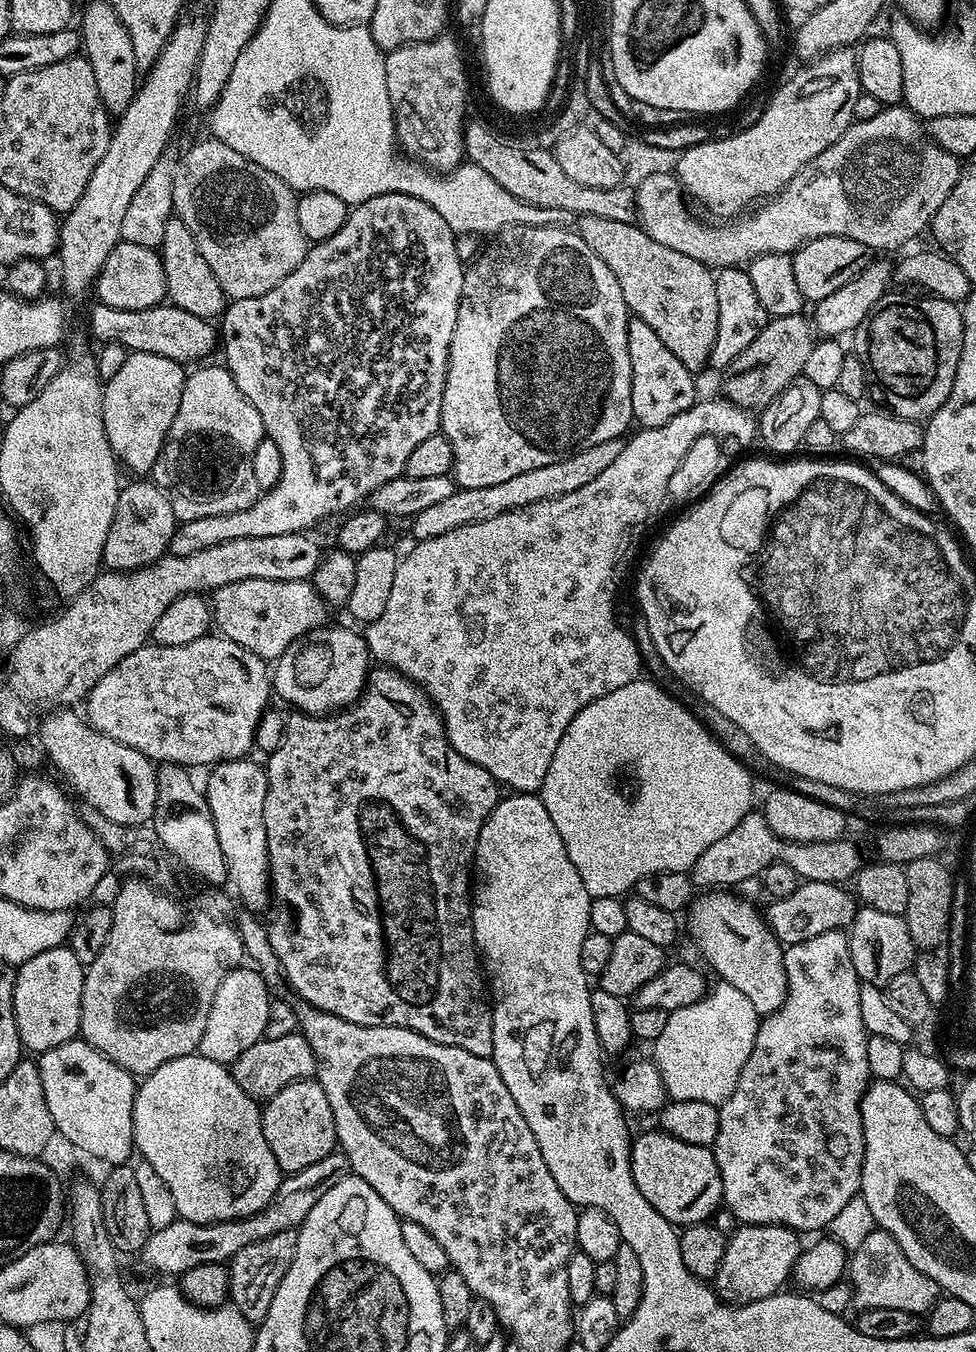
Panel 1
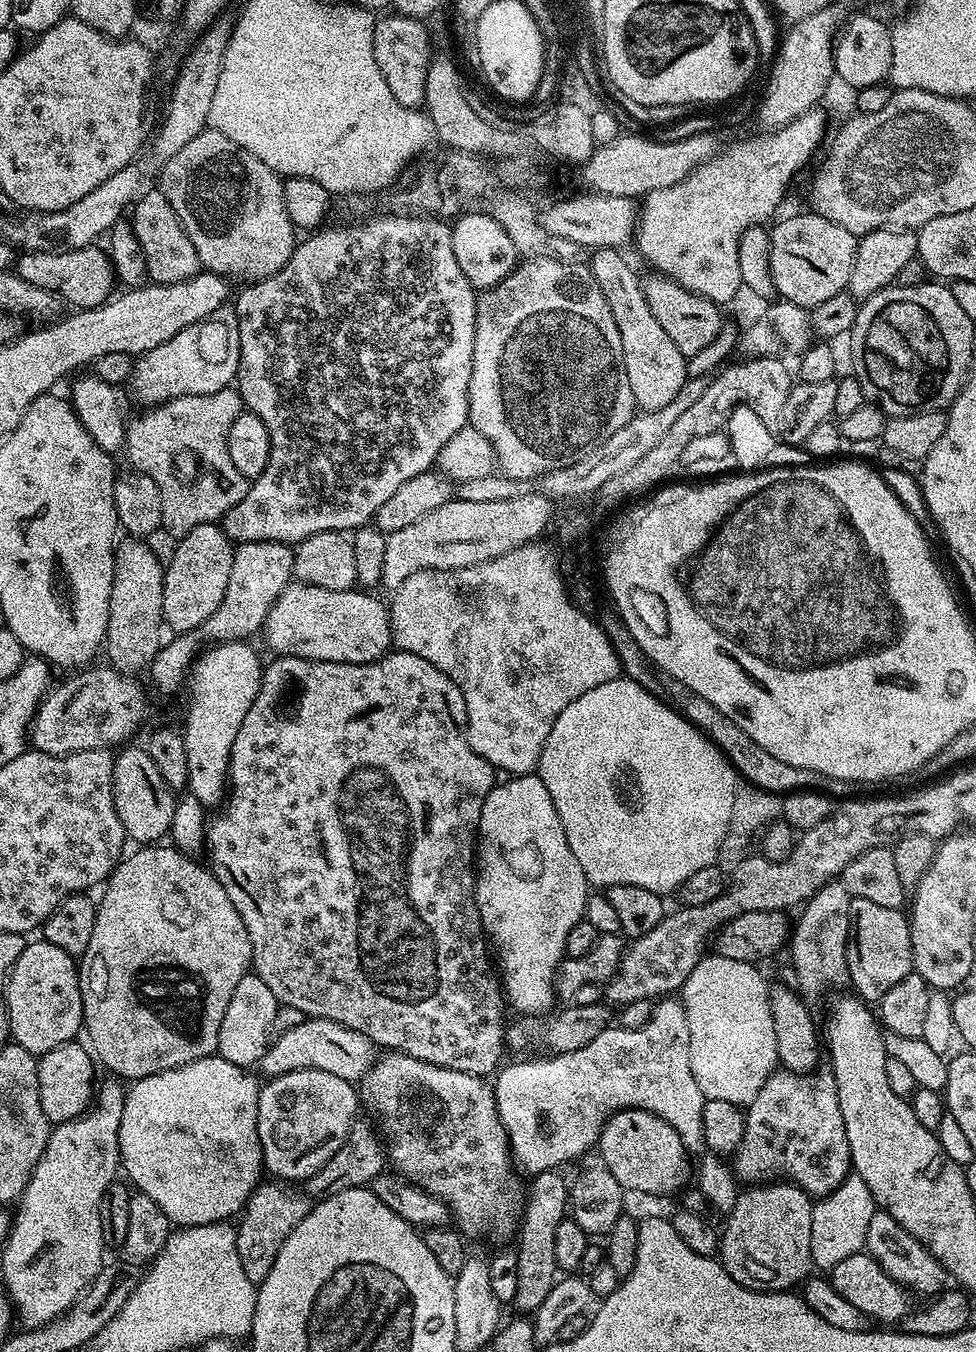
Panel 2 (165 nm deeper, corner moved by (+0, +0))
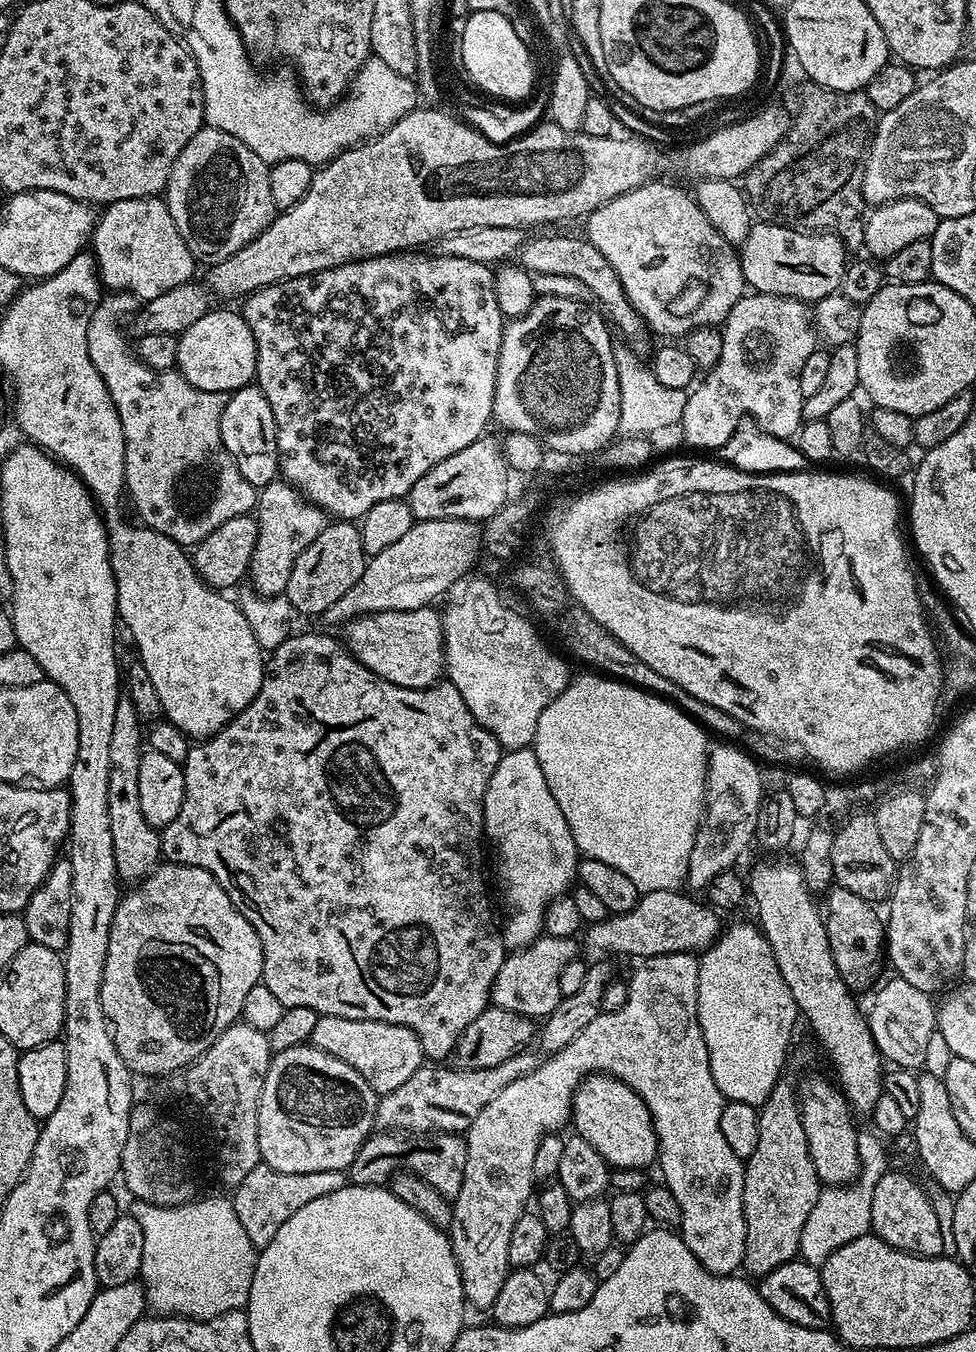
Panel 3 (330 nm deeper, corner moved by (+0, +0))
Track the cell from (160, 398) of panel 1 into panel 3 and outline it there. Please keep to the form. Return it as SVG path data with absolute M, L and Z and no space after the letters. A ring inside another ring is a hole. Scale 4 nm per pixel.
M209 310L178 336L176 368L198 390L231 394L247 388L256 378L256 343L239 311Z

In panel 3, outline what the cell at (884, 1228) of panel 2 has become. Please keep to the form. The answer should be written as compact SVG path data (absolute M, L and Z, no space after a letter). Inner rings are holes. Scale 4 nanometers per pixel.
M895 1170L886 1171L878 1184L874 1186L873 1197L870 1205L870 1218L872 1219L871 1231L878 1238L882 1238L890 1246L894 1246L903 1252L909 1252L915 1256L942 1256L946 1249L946 1228L940 1225L940 1216L932 1205L930 1197L924 1193L924 1188L912 1176Z

